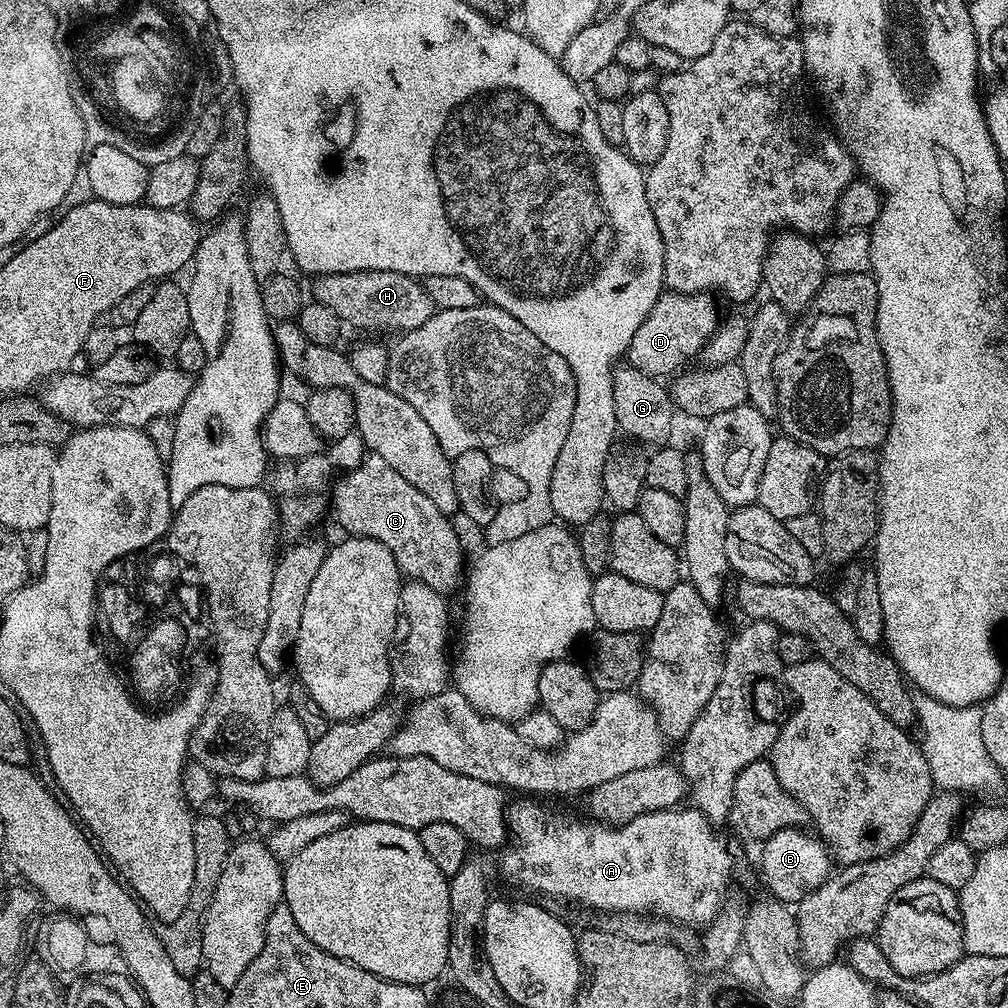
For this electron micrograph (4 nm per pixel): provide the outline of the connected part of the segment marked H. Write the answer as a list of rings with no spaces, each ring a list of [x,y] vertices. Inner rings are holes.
[[[358,270],[357,272],[339,272],[338,274],[326,274],[325,276],[317,275],[316,280],[312,284],[312,295],[310,292],[311,299],[324,306],[330,307],[334,310],[334,314],[338,316],[341,322],[345,325],[353,324],[356,328],[400,328],[401,333],[413,332],[418,326],[422,326],[422,322],[426,322],[432,317],[434,311],[434,305],[430,294],[426,294],[423,283],[415,276],[407,276],[406,274],[398,274],[397,272],[391,272],[390,270]]]

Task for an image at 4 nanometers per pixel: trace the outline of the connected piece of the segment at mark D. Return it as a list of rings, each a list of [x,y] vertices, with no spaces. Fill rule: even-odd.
[[[661,292],[642,326],[638,326],[638,334],[634,334],[630,342],[626,353],[627,367],[657,378],[679,373],[691,356],[701,355],[704,343],[715,334],[722,319],[722,313],[712,300],[715,299],[703,292]]]

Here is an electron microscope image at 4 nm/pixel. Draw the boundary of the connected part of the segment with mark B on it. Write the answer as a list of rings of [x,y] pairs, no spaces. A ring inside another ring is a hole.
[[[803,827],[787,828],[763,841],[760,852],[760,876],[764,879],[767,895],[789,906],[799,905],[818,886],[828,881],[834,861],[824,841]]]

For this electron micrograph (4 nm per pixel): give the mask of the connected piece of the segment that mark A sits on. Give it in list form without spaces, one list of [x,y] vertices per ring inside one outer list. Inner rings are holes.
[[[522,798],[514,805],[507,807],[508,818],[508,839],[499,853],[500,872],[508,880],[513,880],[516,884],[521,884],[524,888],[529,888],[532,892],[541,892],[544,896],[553,896],[556,900],[569,900],[572,904],[581,904],[584,908],[593,908],[599,914],[647,914],[653,918],[663,918],[672,921],[673,925],[680,924],[700,924],[707,926],[718,914],[719,907],[722,906],[723,896],[733,883],[732,880],[732,852],[728,849],[728,844],[719,836],[717,829],[712,825],[697,808],[691,806],[677,806],[642,814],[626,822],[625,824],[609,826],[595,818],[579,820],[576,816],[562,816],[554,814],[548,808],[543,808],[540,803],[532,798]]]

